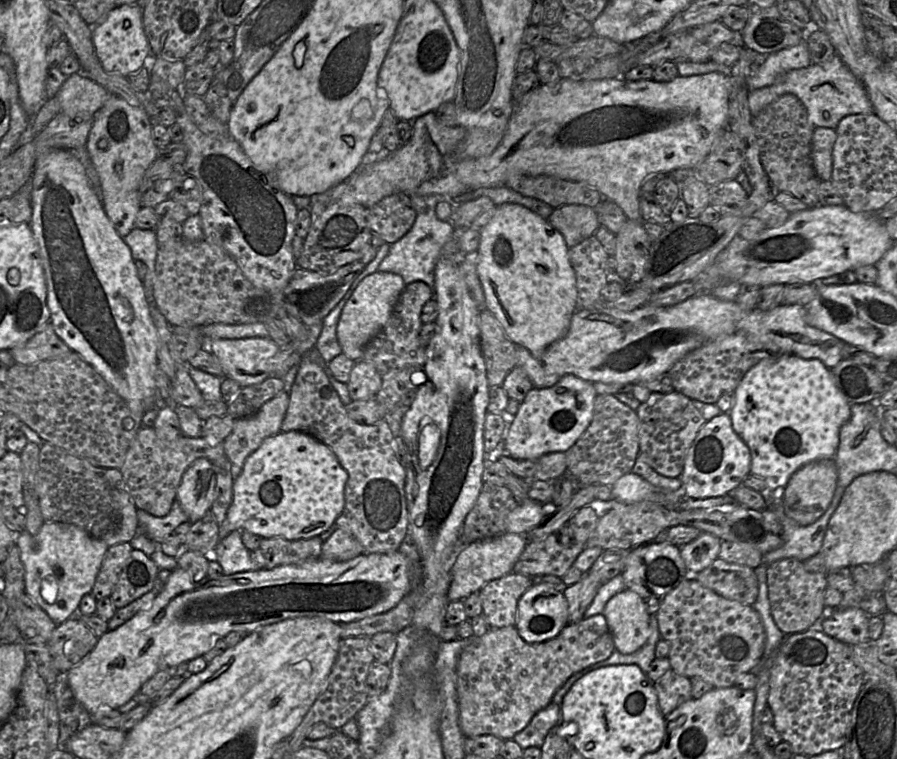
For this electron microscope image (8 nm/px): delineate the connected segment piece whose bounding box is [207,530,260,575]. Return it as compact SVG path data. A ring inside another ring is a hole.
M233 530L220 540L207 559L216 560L222 567L223 575L259 570L260 566L249 557L249 550L241 540L241 531Z

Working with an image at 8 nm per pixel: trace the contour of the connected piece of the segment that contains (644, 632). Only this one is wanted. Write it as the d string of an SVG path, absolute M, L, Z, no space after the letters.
M623 590L606 603L602 615L611 632L615 650L631 654L641 648L650 635L649 614L645 599Z

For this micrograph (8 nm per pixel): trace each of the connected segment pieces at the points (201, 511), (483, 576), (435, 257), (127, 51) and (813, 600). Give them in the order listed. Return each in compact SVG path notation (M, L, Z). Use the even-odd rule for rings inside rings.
M206 458L196 459L184 472L176 499L192 524L202 519L215 500L216 475Z
M503 533L493 538L466 545L457 555L451 570L448 601L459 601L465 596L477 593L490 581L510 574L515 563L524 551L526 544L526 535Z
M440 194L409 196L417 213L416 220L405 236L390 245L389 253L382 260L377 271L398 274L403 278L406 285L415 281L422 281L431 288L434 297L435 266L441 257L444 246L455 238L455 228L452 222L442 221L436 216L437 204L448 200L448 197Z
M137 4L122 5L112 10L92 31L92 42L103 69L110 74L128 78L143 68L150 54L150 45L143 26L143 12Z
M785 558L769 564L766 575L771 615L785 635L804 632L825 615L824 592L828 586L825 572L808 572L803 562Z

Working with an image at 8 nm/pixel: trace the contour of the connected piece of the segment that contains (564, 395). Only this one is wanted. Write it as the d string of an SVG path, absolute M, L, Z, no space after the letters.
M564 375L554 386L533 387L520 403L504 439L504 449L514 459L536 461L542 455L569 450L589 426L597 392L593 383Z

